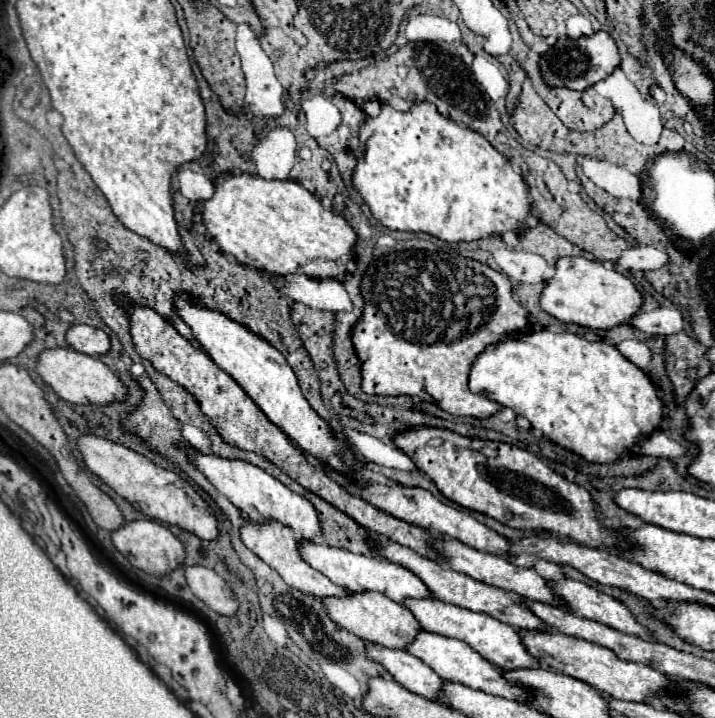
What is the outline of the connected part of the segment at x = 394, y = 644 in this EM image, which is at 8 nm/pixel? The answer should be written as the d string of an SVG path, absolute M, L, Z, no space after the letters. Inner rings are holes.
M370 590L348 592L346 596L322 598L322 606L324 606L328 618L332 618L332 622L336 622L340 628L346 628L348 632L356 634L358 638L386 646L386 648L398 648L398 650L406 648L420 630L418 620L412 616L412 612L408 612L398 602L392 602L384 594L376 594Z

